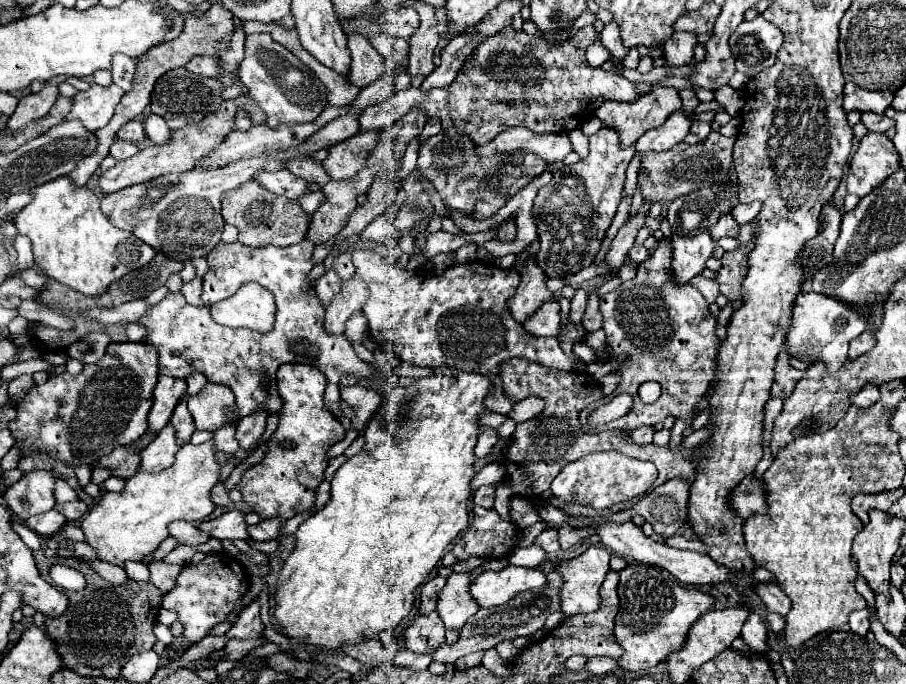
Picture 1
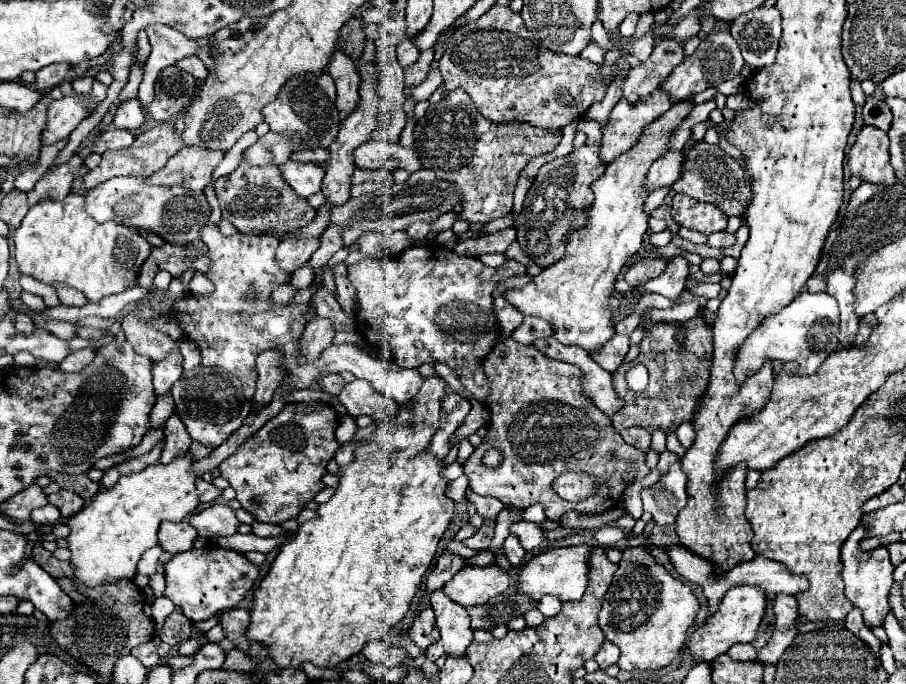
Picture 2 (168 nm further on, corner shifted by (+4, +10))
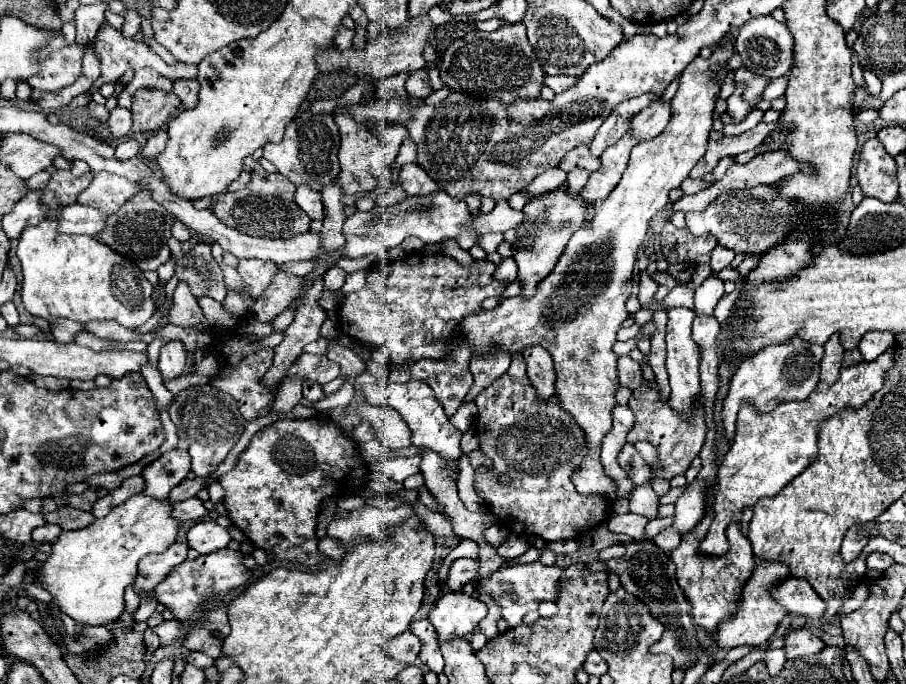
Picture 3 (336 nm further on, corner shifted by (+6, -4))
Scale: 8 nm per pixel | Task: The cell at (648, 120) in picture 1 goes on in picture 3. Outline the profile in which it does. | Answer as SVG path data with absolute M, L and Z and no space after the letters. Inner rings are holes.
M627 132L615 146L605 150L605 156L601 156L601 168L593 172L581 192L585 202L597 202L605 200L609 192L615 188L617 180L621 180L623 170L627 168L627 160L631 154L631 148L637 144L635 136Z

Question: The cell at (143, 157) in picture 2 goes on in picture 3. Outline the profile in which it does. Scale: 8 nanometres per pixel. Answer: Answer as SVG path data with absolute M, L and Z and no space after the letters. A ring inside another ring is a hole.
M109 172L95 174L93 182L77 196L77 202L83 206L101 208L107 216L115 214L133 194L137 194L137 186L129 180L117 180L117 176Z

